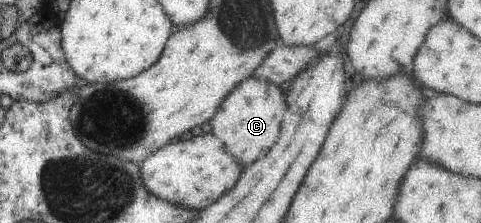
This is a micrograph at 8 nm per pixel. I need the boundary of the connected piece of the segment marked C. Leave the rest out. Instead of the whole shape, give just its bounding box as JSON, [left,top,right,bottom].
[209,76,286,167]

